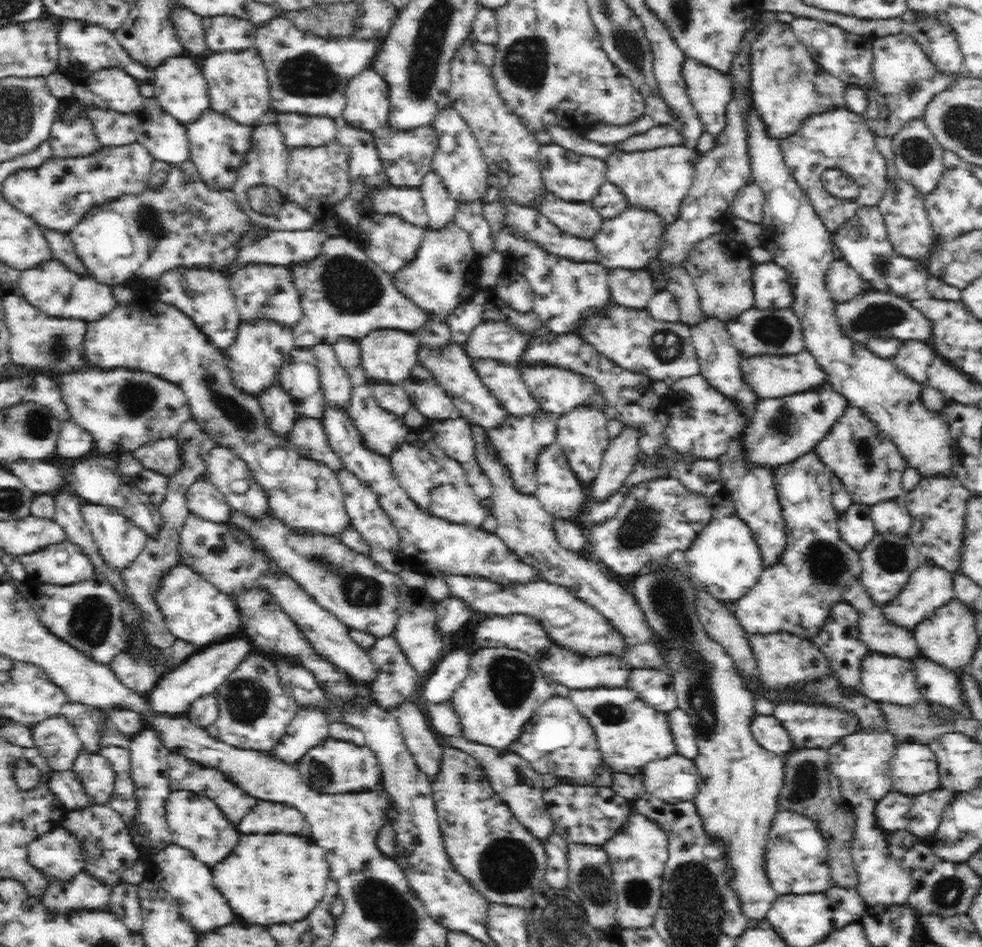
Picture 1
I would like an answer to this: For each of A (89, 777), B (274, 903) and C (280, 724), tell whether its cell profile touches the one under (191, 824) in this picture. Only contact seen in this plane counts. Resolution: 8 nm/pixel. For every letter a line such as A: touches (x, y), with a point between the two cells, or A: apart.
A: apart
B: touches (229, 852)
C: apart

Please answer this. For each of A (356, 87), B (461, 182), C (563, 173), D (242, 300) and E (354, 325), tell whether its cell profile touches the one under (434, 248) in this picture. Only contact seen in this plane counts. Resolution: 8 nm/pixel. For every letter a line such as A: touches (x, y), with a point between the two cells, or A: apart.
A: apart
B: apart
C: apart
D: apart
E: touches (410, 299)

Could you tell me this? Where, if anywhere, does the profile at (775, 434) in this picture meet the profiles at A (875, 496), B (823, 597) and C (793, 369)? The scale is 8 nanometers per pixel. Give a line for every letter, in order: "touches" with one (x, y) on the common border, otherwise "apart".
A: touches (831, 427)
B: touches (794, 459)
C: touches (794, 393)

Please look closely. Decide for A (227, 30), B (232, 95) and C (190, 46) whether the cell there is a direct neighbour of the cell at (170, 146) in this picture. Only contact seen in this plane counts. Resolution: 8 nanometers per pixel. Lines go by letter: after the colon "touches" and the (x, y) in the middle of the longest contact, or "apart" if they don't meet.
A: apart
B: apart
C: apart

